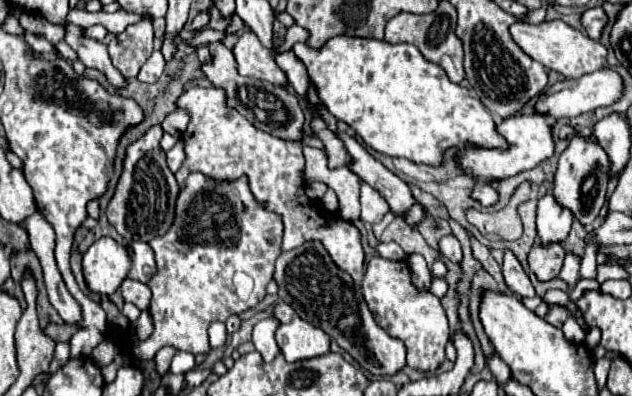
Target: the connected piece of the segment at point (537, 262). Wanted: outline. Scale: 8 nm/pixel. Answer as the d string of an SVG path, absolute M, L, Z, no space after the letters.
M535 243L529 253L529 269L535 273L539 281L551 281L559 275L563 267L565 251L561 245L557 247L541 247L541 243Z

